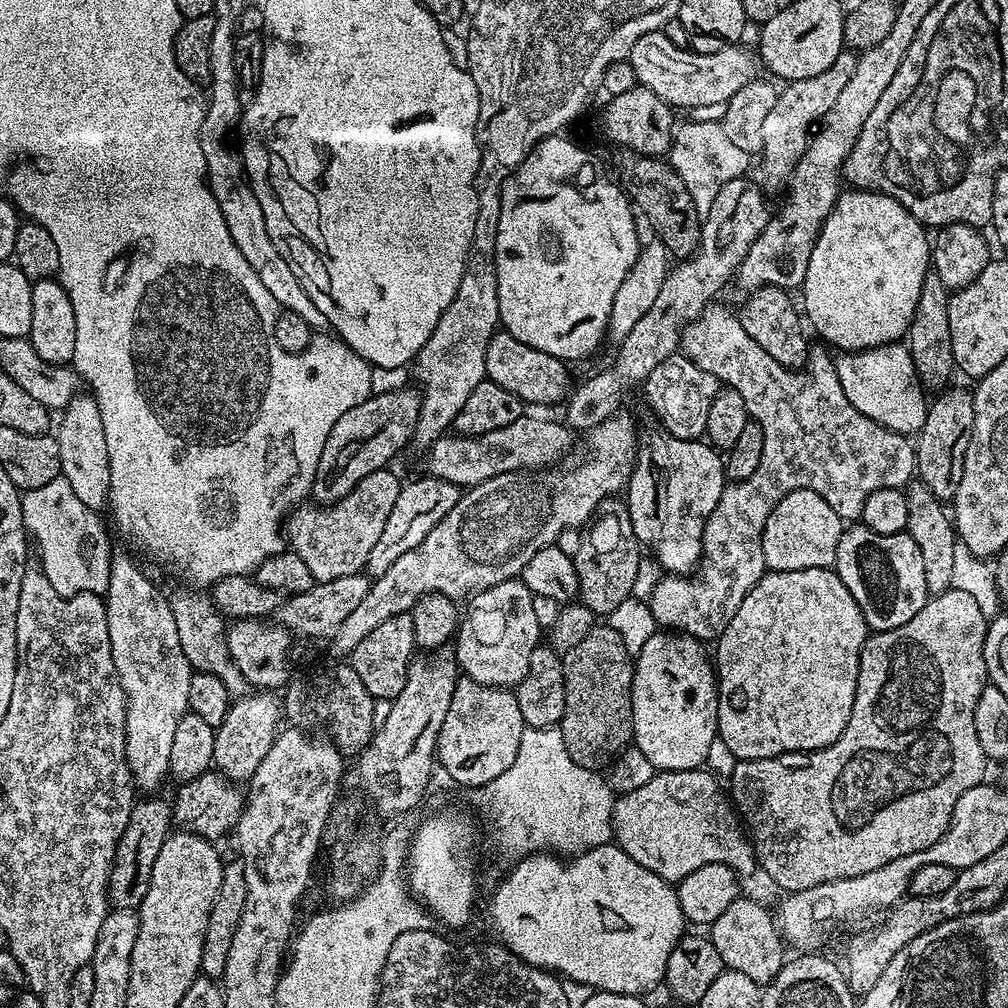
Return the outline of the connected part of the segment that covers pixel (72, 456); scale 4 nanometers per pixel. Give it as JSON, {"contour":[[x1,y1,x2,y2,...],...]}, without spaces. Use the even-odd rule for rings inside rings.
{"contour":[[77,394,61,413,62,420,56,437,59,442,61,475,70,484,78,500,88,509,98,512,107,505,110,486,109,455,102,426,101,411,95,397],[85,395,85,396,84,396]]}

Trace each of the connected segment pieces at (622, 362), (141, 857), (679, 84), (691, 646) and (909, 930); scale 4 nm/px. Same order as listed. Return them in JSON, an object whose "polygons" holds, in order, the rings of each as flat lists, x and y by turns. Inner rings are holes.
{"polygons":[[[748,179,726,182,722,190,718,191,710,212,700,225,700,248,689,260,679,261,669,271,668,277,662,282,662,290,658,290,658,299,635,324,634,330,630,330,630,334,619,341,616,361,609,368,594,373,589,380,582,381,577,388,575,385,571,389,564,416,569,426,577,428,580,434,587,434,594,426,602,426,606,418,621,411,623,404,620,403,624,395,635,384,643,385,652,370,678,352,684,326,696,320,719,297,716,295,727,286,728,279,731,276,733,279,739,273,740,264,746,258,750,246,754,246,758,234,762,234,770,219,770,211,764,205,765,193,755,179]],[[140,798,133,804,130,823,126,826,126,830,116,847,112,877,108,880,108,898,116,908,139,909,140,903,146,898,146,890,150,890,150,874,154,874,154,862,158,862,158,854,162,850,162,846,167,842,173,828,172,805,167,799,164,801]],[[661,30,642,34,642,38,638,38,638,42,634,42,627,61,633,66,639,87,648,88,654,94,658,94,658,98,662,98,666,103,672,105,673,109,712,108,715,104,723,106,727,104,731,96,738,94,738,90,742,90,742,86,746,86,761,75,762,61,759,55,755,51,747,52,744,46,723,48,714,54,701,54,701,52,693,52,684,46,679,48,666,33,667,31]],[[658,630,634,657,632,670,632,738,634,746,650,758,660,772,699,769,710,754,710,742,718,739,716,701,718,681,713,661,704,653,705,645,682,632]],[[908,896,895,905,885,916,884,922,873,932,862,932,854,935,846,950,846,979,849,988,855,995,863,996,874,983,882,976,886,966,893,961,894,954,907,946,910,941,920,936,928,929,940,924,940,918,936,915,936,896,934,898,922,898,921,896]]]}

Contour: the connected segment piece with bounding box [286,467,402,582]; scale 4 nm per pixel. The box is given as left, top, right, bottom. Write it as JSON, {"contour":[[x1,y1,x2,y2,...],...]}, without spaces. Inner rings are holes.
{"contour":[[387,467,379,468,374,474,362,478,346,498,337,504,327,506,300,506,287,517,286,540,291,551,306,562,313,581,346,578,365,571,370,550,378,543,378,538,386,526,386,518,395,510,398,494,402,487,394,473]]}

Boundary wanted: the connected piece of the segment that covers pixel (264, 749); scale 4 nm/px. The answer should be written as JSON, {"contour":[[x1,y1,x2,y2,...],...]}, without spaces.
{"contour":[[256,690,245,694,229,708,226,718,216,729,214,738,214,758,212,759,215,771,233,782,247,782,258,770,258,762,270,754,270,746,276,741,278,727,276,723,282,720,282,704,276,700,271,691]]}

